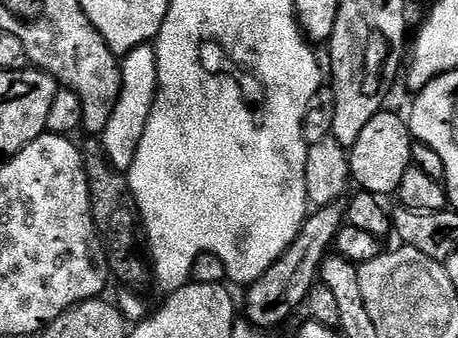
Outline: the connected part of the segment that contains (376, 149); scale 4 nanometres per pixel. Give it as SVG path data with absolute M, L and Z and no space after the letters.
M388 108L381 109L380 113L374 115L370 124L362 128L358 140L350 147L348 159L352 165L352 182L361 191L385 196L395 195L402 184L402 176L414 164L412 161L412 143L414 139L412 131L408 129L408 123L403 117L391 114Z

